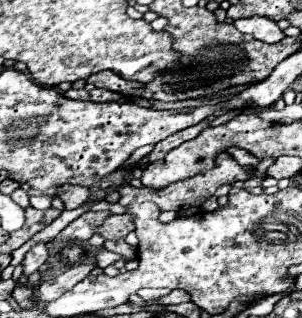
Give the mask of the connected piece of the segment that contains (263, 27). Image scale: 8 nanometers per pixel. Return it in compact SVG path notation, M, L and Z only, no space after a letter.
M247 17L247 19L237 19L233 21L233 25L241 31L241 33L249 33L255 39L263 41L263 43L279 43L285 35L283 31L277 27L275 21L265 19L265 17Z

